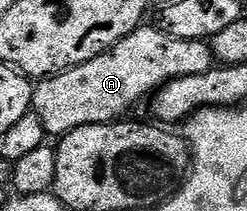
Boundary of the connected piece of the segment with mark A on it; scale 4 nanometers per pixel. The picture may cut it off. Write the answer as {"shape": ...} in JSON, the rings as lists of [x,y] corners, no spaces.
{"shape":[[[147,23],[142,27],[125,35],[118,43],[111,46],[101,55],[89,59],[63,73],[44,77],[35,85],[35,103],[33,111],[41,119],[48,135],[62,135],[73,131],[77,127],[86,125],[105,125],[118,122],[138,101],[143,101],[152,96],[156,91],[176,81],[178,77],[201,75],[213,68],[213,54],[207,41],[190,41],[177,39],[177,35],[169,35],[165,30]]]}

